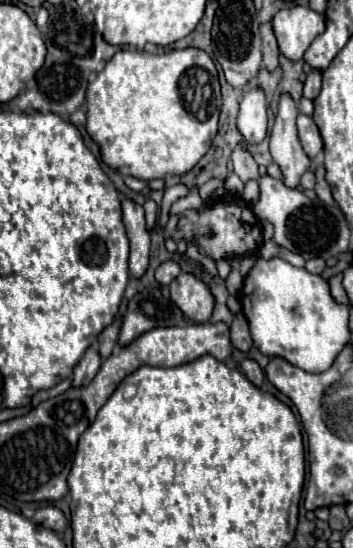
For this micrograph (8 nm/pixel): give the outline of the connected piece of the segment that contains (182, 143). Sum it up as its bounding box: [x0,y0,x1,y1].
[87,48,221,180]

